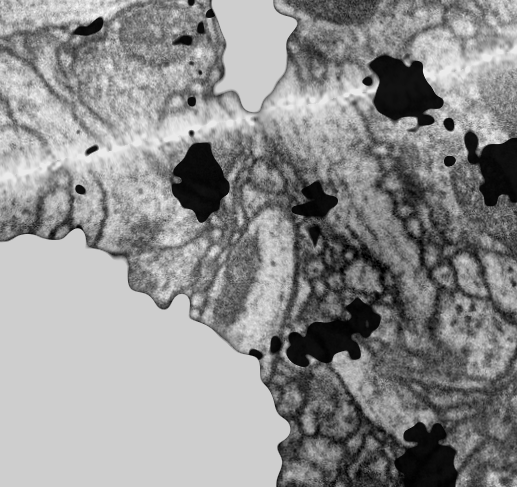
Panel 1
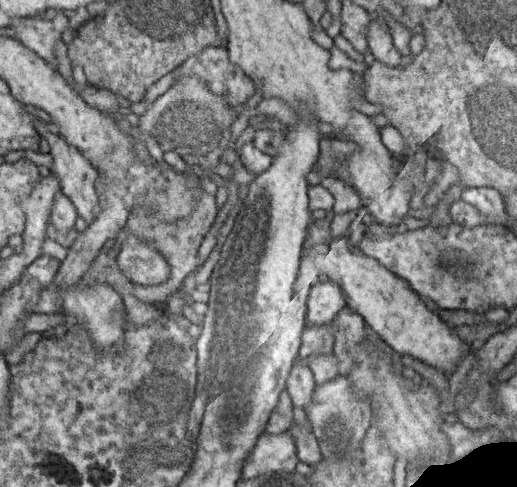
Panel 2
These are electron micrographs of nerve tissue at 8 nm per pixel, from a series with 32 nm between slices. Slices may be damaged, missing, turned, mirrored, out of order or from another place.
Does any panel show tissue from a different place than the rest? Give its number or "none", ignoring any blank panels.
none

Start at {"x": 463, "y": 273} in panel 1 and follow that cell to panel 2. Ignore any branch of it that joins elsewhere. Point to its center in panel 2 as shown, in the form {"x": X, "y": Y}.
{"x": 490, "y": 202}

